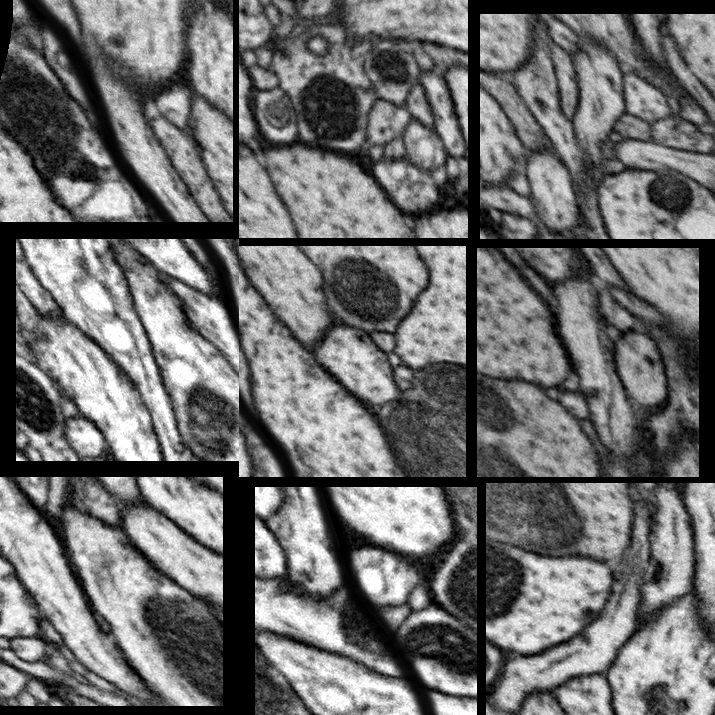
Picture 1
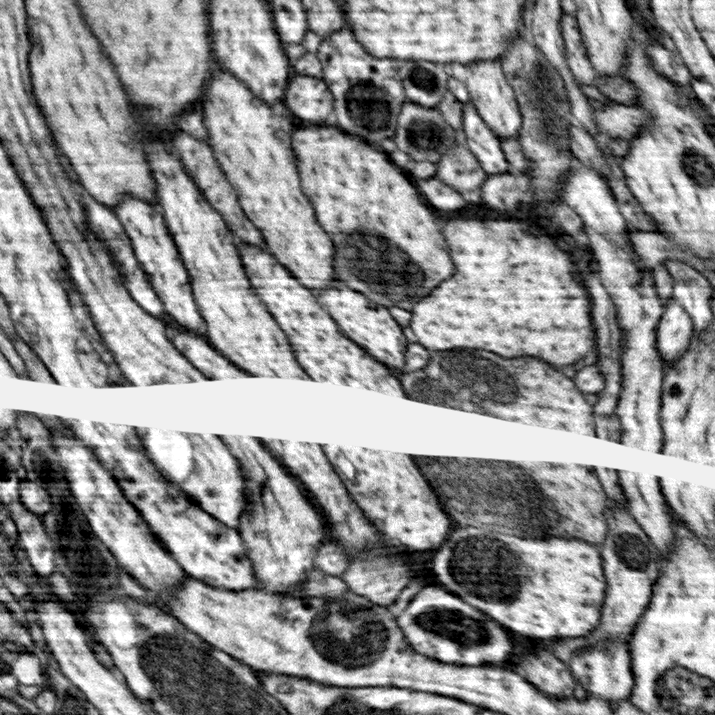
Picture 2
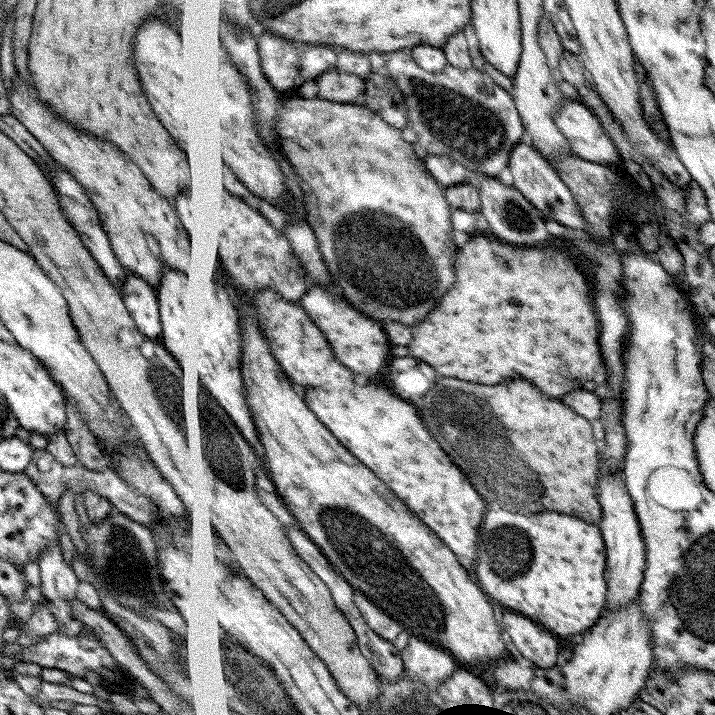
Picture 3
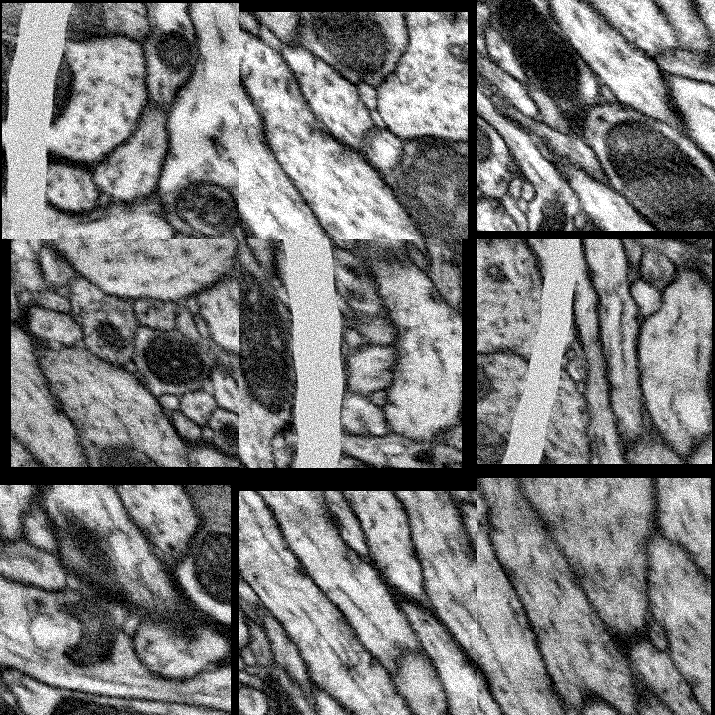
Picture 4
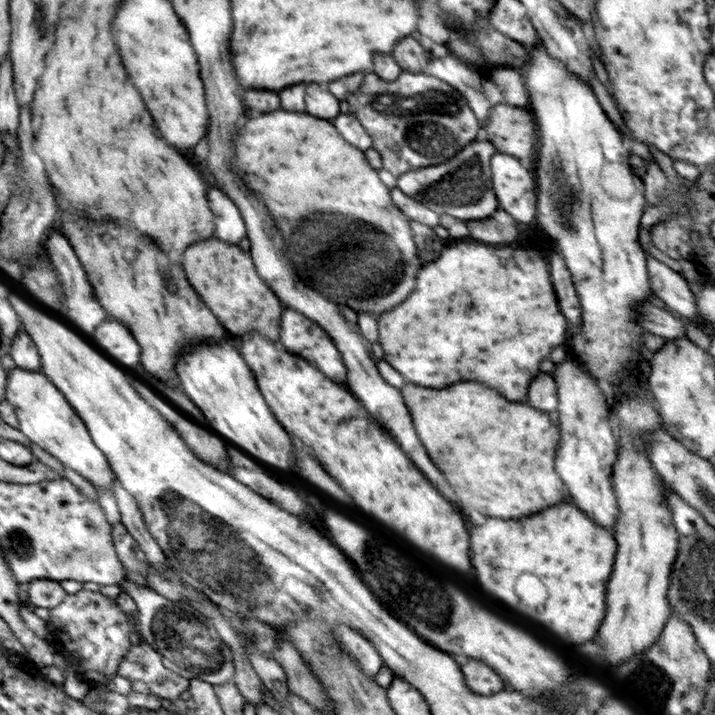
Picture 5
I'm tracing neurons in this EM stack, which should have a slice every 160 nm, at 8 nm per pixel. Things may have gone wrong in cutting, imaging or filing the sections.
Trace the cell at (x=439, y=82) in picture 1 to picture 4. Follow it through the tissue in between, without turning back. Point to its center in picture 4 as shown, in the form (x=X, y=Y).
(x=228, y=394)

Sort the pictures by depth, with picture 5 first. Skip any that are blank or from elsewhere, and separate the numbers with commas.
5, 3, 4, 2, 1

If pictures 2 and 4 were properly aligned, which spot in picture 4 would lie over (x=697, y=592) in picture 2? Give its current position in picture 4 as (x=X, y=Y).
(x=228, y=101)

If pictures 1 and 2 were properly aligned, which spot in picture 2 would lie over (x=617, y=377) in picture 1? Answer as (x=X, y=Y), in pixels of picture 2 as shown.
(x=640, y=357)

